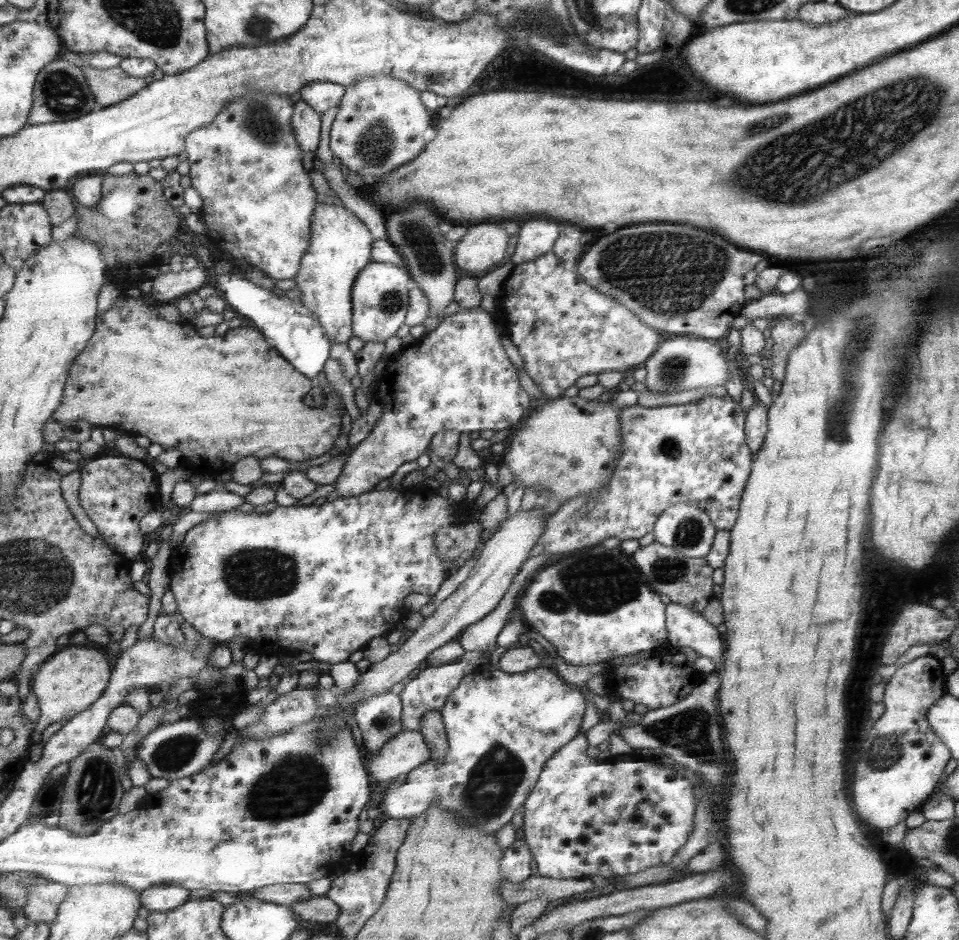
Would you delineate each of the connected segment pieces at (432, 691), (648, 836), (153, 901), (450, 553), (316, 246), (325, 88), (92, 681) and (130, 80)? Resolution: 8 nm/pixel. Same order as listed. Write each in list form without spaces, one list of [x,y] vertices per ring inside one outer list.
[[[464,652],[459,661],[441,666],[427,667],[425,670],[419,671],[415,678],[407,680],[401,690],[401,694],[399,694],[399,699],[401,699],[400,723],[402,730],[418,731],[420,718],[425,713],[433,710],[440,712],[440,708],[445,703],[445,698],[461,682],[461,679],[464,676],[468,677],[476,668],[488,662],[487,652]]]
[[[579,734],[575,735],[573,741],[567,742],[566,745],[563,745],[561,749],[555,752],[546,765],[543,766],[542,774],[539,775],[537,784],[523,804],[523,822],[519,835],[522,835],[528,844],[533,862],[537,866],[536,874],[554,879],[582,879],[588,876],[611,878],[630,876],[630,874],[641,873],[642,870],[650,868],[650,866],[669,864],[674,854],[687,842],[689,834],[693,832],[695,798],[694,790],[691,790],[689,781],[685,782],[677,772],[673,772],[669,768],[663,768],[663,761],[657,764],[657,758],[654,759],[653,764],[641,762],[641,760],[619,760],[619,762],[609,764],[587,755],[586,748],[588,746],[585,734]]]
[[[153,886],[141,893],[142,906],[151,913],[167,913],[183,906],[191,896],[184,886]]]
[[[469,521],[446,526],[435,533],[434,545],[438,555],[456,562],[448,577],[455,574],[463,562],[470,557],[479,542],[480,531],[480,524],[477,521]]]
[[[317,203],[314,206],[314,216],[312,217],[312,221],[310,224],[310,246],[306,249],[306,253],[302,258],[302,267],[295,278],[297,282],[296,288],[301,292],[301,297],[297,299],[300,306],[305,307],[311,314],[319,321],[320,327],[324,330],[325,336],[328,338],[329,342],[347,342],[349,338],[352,337],[353,334],[353,326],[352,326],[352,304],[353,300],[351,300],[351,293],[354,288],[354,282],[361,270],[369,264],[369,248],[371,248],[371,234],[369,234],[369,230],[365,228],[365,224],[357,218],[357,216],[353,216],[349,209],[344,207],[343,205],[337,205],[333,203]]]
[[[312,82],[300,90],[303,102],[320,115],[342,100],[344,87],[330,82]]]
[[[75,645],[60,649],[51,659],[42,665],[41,671],[35,676],[32,692],[37,695],[42,711],[41,720],[35,726],[33,738],[38,741],[41,732],[55,722],[69,722],[79,713],[88,710],[103,698],[114,669],[101,650],[91,650]]]
[[[82,64],[81,67],[94,92],[99,108],[126,101],[148,86],[143,78],[135,78],[127,74],[127,71],[120,66],[107,70],[93,68],[88,64]]]

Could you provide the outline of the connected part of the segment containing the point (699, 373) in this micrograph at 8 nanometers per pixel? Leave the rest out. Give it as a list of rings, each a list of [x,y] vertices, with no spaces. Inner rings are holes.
[[[668,336],[661,345],[647,358],[645,368],[646,392],[653,394],[673,394],[698,388],[724,386],[730,370],[721,350],[713,340],[695,340],[695,336]]]

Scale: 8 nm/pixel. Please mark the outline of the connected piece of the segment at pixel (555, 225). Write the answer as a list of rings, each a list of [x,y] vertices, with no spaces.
[[[533,218],[519,228],[509,259],[514,265],[534,261],[549,252],[559,236],[559,226],[563,222],[553,222],[547,218]]]

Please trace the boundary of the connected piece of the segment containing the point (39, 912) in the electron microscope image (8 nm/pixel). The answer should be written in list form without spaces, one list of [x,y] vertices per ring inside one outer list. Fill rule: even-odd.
[[[40,878],[30,886],[30,901],[24,906],[23,912],[27,913],[27,918],[33,922],[53,924],[69,892],[71,888],[66,884]]]

